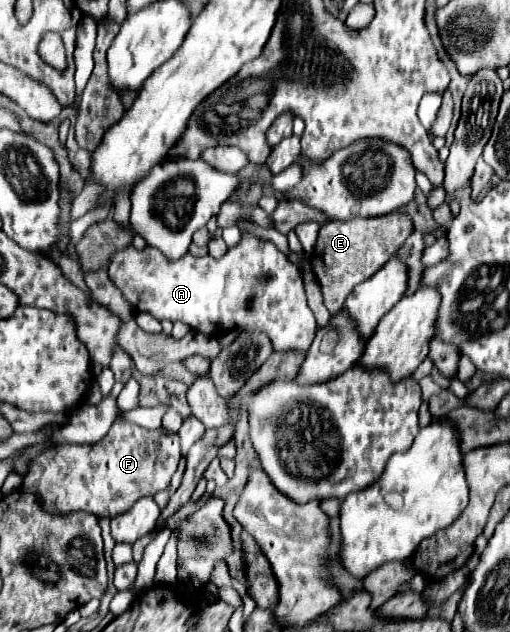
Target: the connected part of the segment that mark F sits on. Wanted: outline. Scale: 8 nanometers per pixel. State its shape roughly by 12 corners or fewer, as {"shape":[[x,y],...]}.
{"shape":[[118,418],[24,476],[46,510],[112,518],[164,490],[178,434]]}

